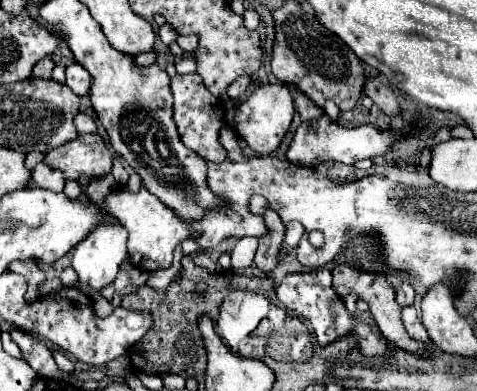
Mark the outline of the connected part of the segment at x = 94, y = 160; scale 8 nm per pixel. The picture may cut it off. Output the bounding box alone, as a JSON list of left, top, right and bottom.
[43,134,113,180]

